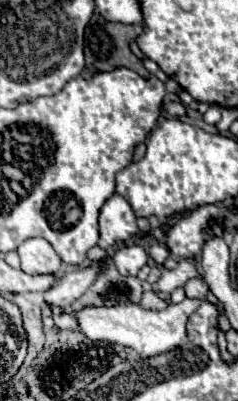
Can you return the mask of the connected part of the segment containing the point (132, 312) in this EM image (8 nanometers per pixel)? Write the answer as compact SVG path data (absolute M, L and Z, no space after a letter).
M185 298L181 304L169 304L161 312L145 310L137 304L117 304L117 306L101 306L101 308L89 306L89 308L83 308L77 316L79 316L79 328L85 332L87 338L117 342L121 346L129 346L137 350L143 356L155 356L171 348L183 346L187 342L185 322L197 310L199 304L201 304L199 300Z

